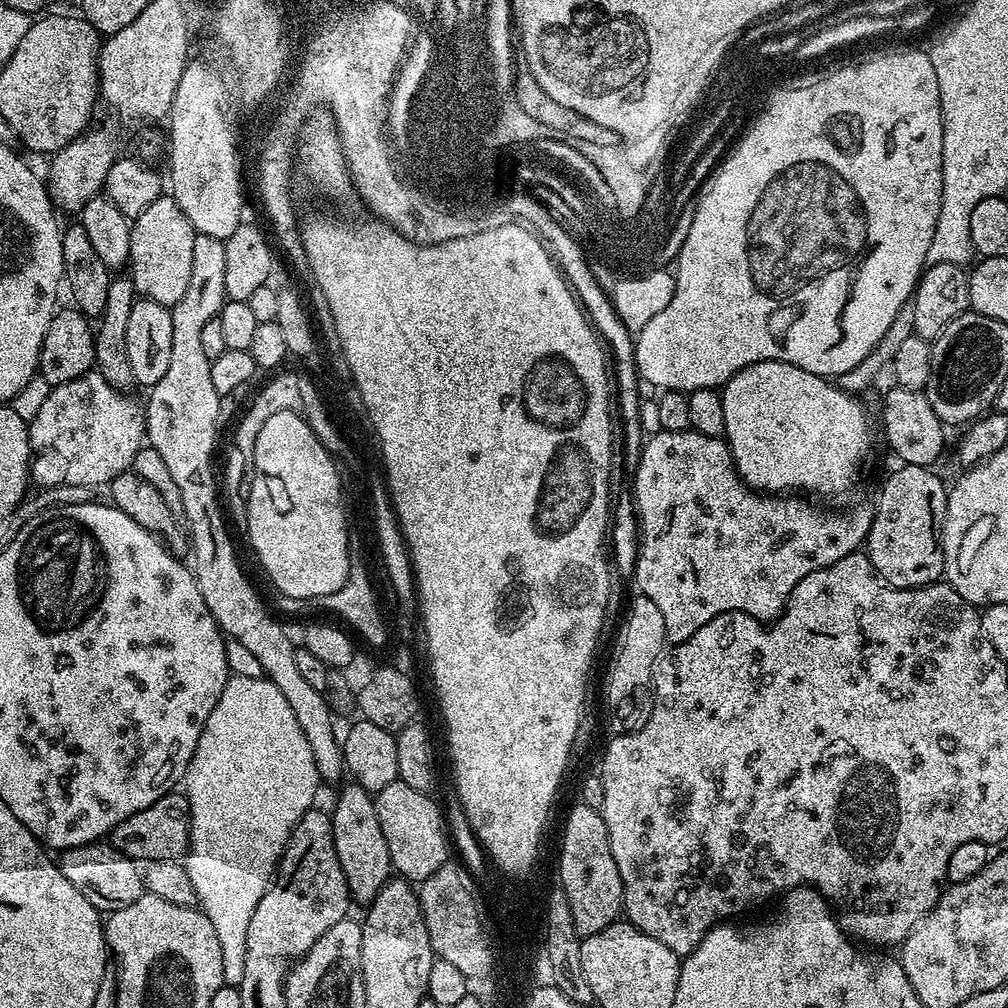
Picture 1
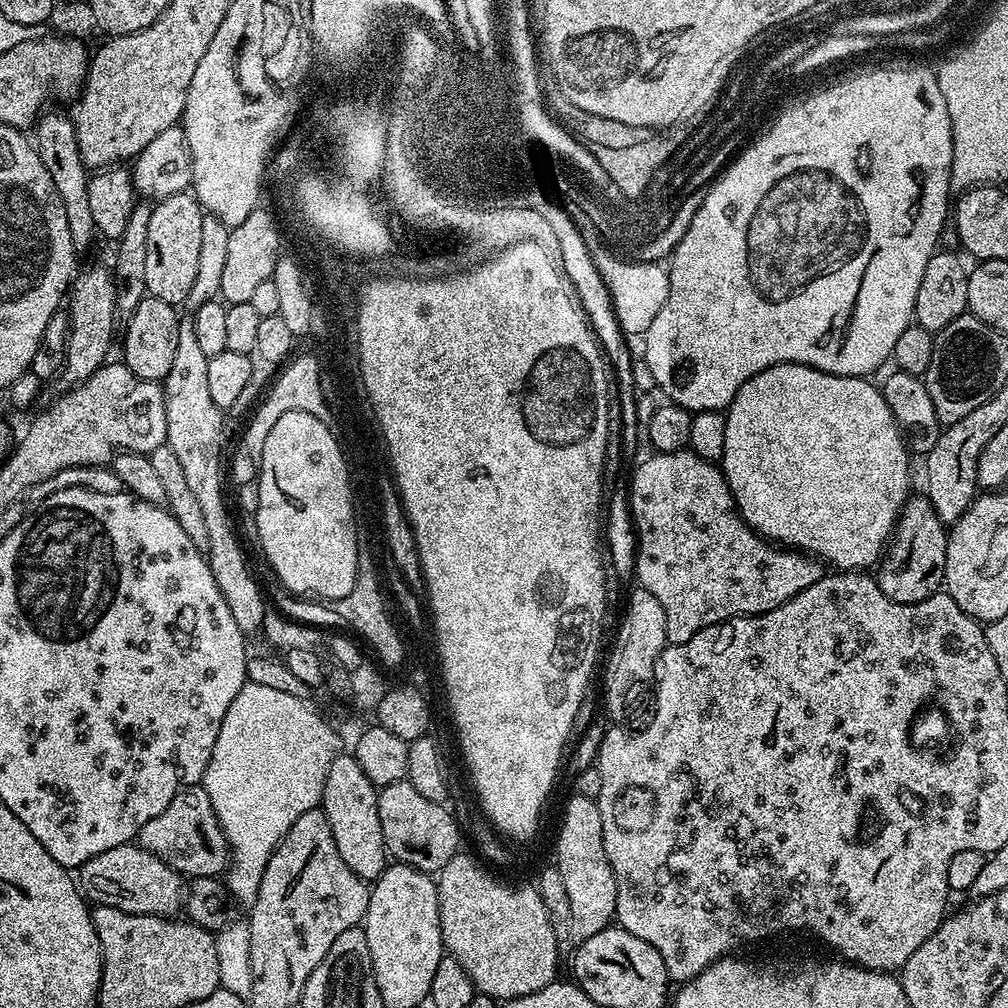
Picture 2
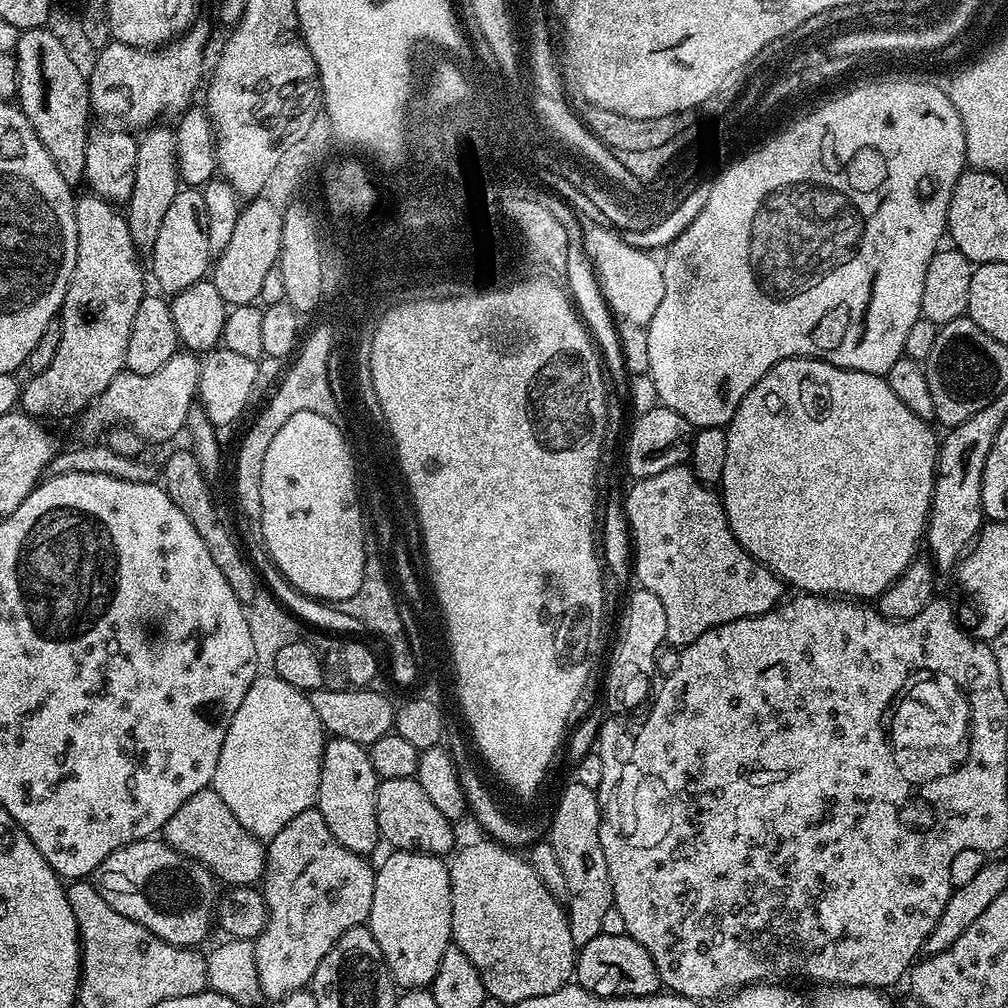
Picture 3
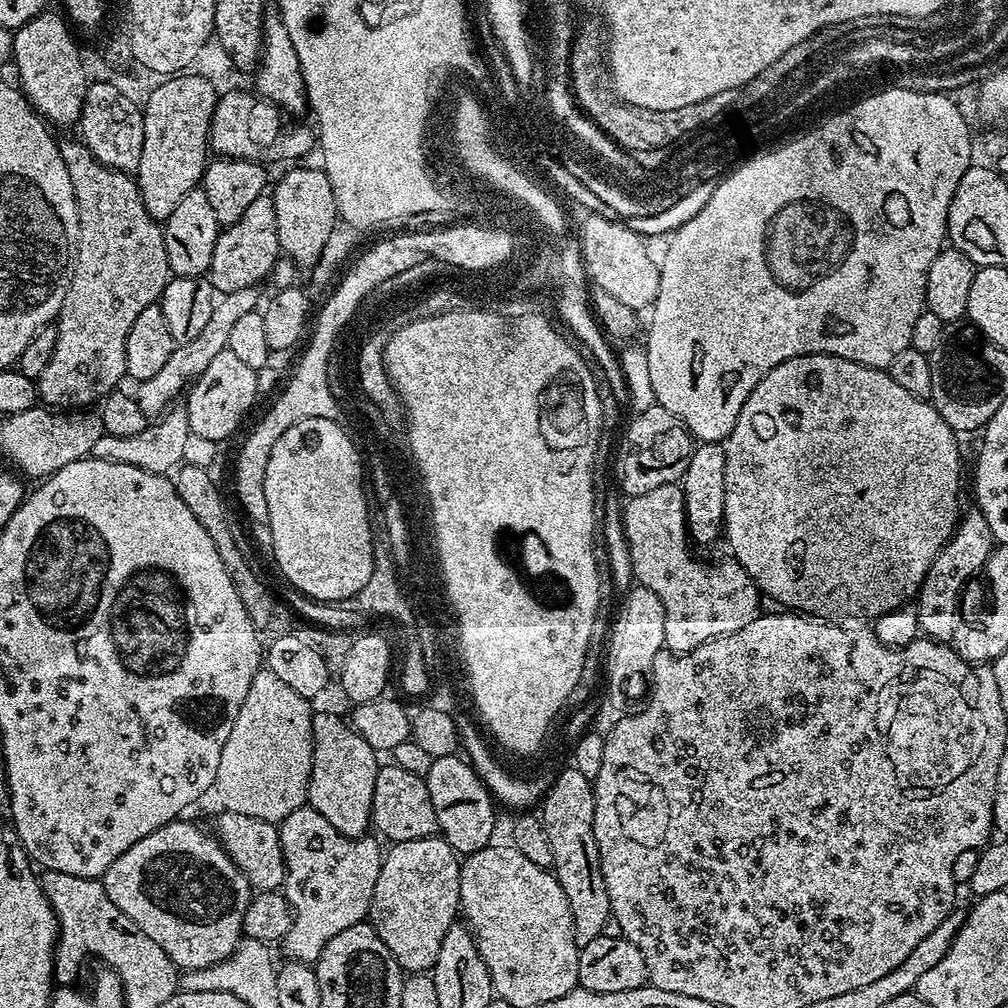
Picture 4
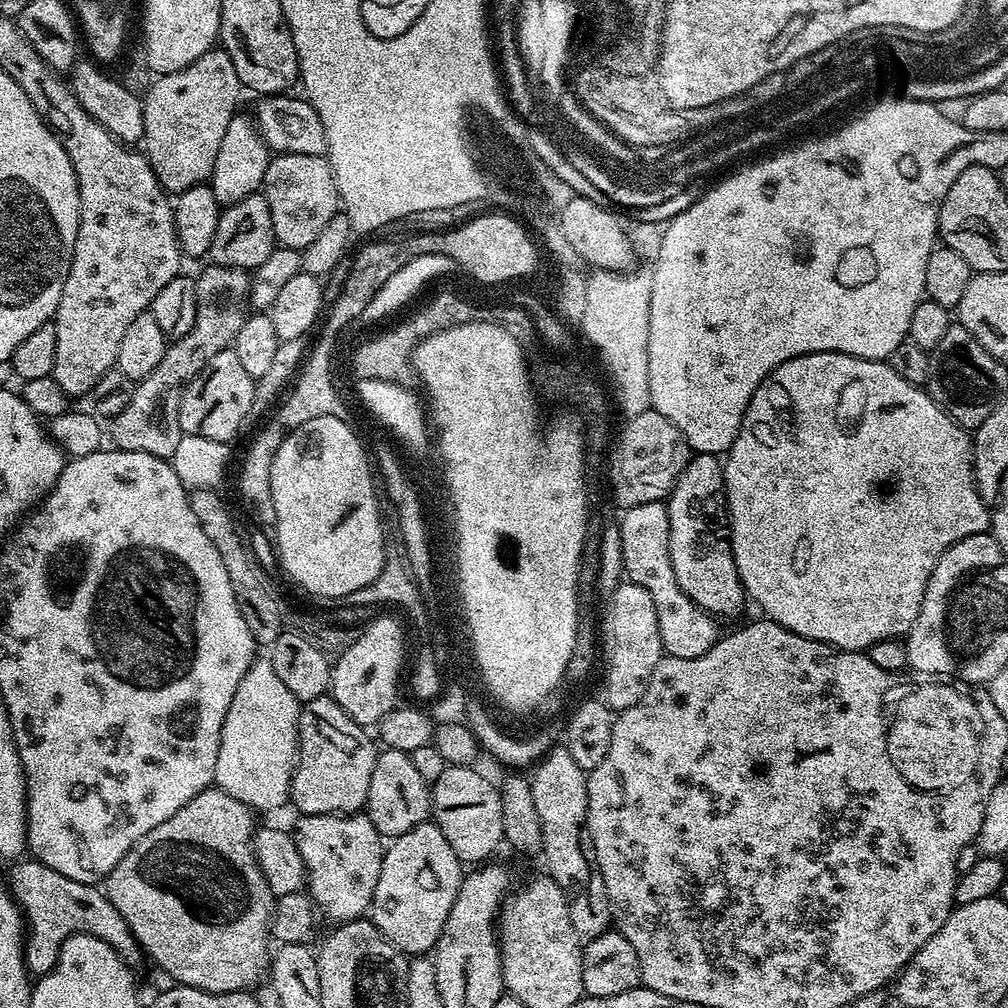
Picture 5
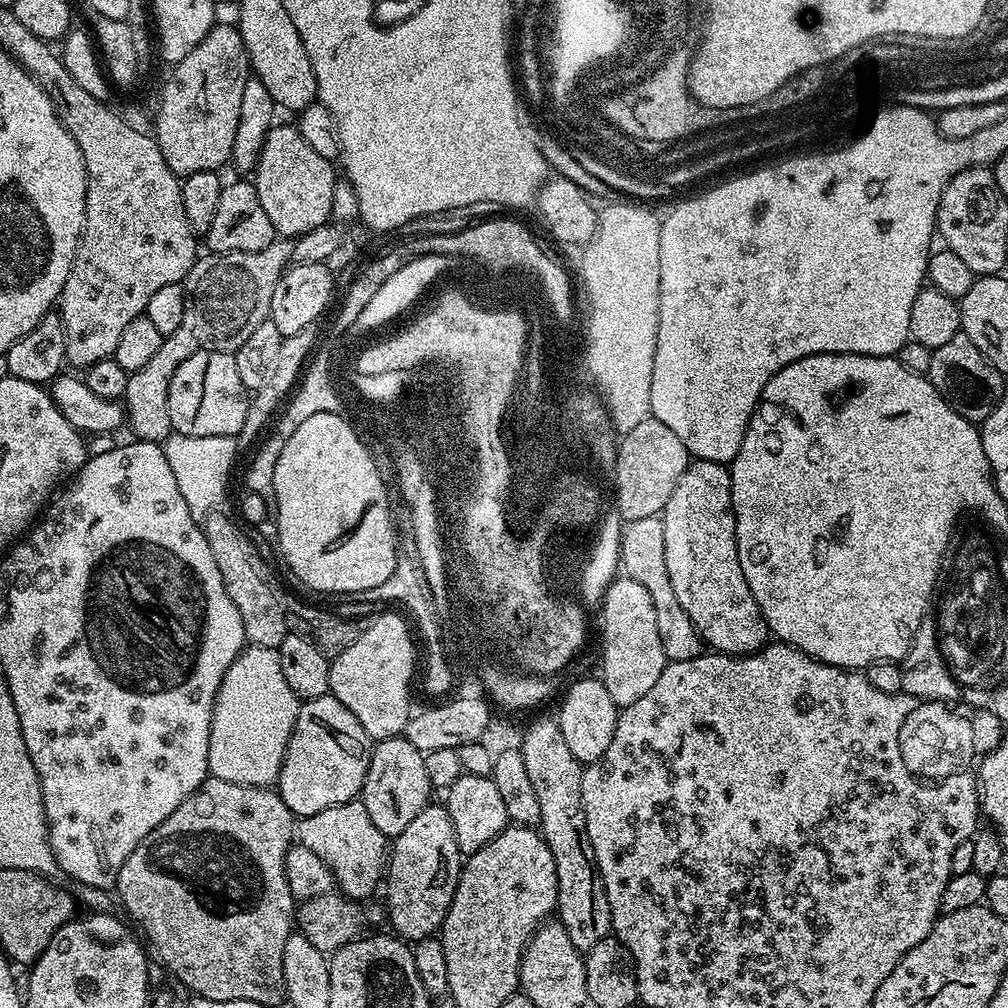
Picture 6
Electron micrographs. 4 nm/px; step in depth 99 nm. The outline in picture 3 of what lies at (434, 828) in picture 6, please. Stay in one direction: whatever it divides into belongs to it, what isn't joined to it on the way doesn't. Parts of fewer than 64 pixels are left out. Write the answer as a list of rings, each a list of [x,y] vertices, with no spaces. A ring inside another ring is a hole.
[[[392,850],[389,853],[376,868],[374,902],[370,906],[366,926],[374,934],[374,942],[378,942],[378,950],[382,950],[393,981],[404,990],[427,989],[438,974],[442,954],[446,954],[452,944],[452,895],[448,864],[441,857],[430,856],[426,852]]]

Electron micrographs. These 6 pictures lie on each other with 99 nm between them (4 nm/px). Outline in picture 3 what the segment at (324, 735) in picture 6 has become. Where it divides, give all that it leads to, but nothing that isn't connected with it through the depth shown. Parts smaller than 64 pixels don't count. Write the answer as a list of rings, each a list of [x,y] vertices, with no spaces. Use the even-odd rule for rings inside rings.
[[[332,738],[324,745],[322,774],[316,795],[315,807],[319,808],[330,834],[354,854],[371,857],[376,844],[381,843],[376,813],[376,786],[378,777],[368,757],[368,748],[346,738]]]

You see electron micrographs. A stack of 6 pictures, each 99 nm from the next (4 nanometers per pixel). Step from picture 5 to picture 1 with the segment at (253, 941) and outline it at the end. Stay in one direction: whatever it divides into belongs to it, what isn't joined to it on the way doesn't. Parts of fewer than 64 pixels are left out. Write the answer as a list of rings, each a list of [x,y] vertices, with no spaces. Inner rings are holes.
[[[111,843],[65,848],[59,853],[58,863],[70,886],[74,886],[74,890],[83,894],[102,914],[122,910],[122,906],[130,906],[130,902],[138,902],[138,898],[145,895],[141,865],[113,848]]]

